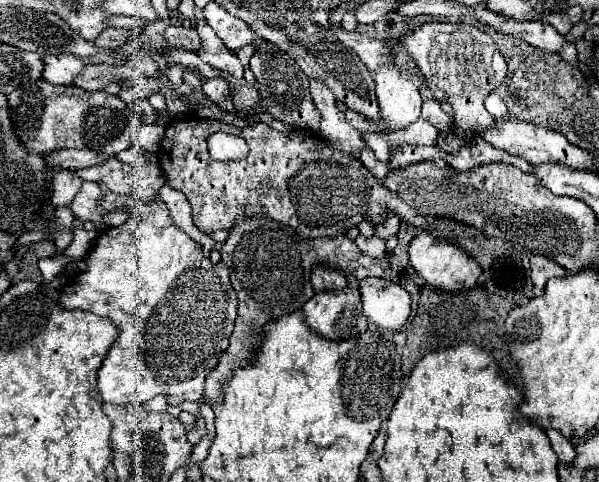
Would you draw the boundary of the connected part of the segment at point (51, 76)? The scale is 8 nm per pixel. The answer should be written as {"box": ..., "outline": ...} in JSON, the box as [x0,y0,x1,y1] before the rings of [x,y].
{"box":[42,55,84,85],"outline":[[[44,55],[42,61],[42,79],[54,85],[72,85],[84,65],[76,55]]]}

